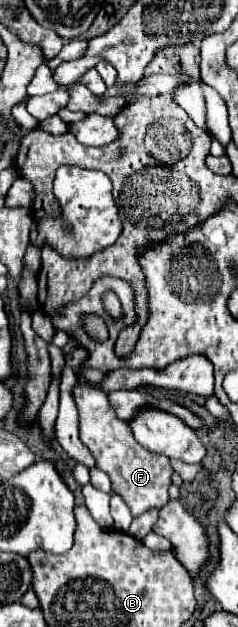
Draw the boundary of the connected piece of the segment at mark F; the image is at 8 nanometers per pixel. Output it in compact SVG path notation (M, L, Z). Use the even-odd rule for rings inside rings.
M78 382L74 390L76 408L80 414L80 440L94 454L98 468L110 476L112 486L128 504L130 514L136 518L152 508L162 508L168 502L168 488L172 486L174 470L170 466L170 460L162 454L148 452L136 442L130 424L116 416L104 390L90 386L88 382Z

